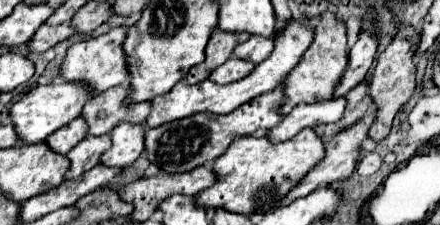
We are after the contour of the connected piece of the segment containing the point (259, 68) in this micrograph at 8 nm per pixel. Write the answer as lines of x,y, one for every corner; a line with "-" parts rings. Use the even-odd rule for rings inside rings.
288,23
288,27
274,39
274,51
268,55
268,59
264,59
262,63
258,63
254,67
254,71
246,77
246,79
240,79
238,83
232,83
232,85
216,85
212,83
210,79
202,81
202,83
196,83
196,85
188,85
184,79
178,81
170,93
166,95
160,95
156,99
152,99
152,111
146,119
148,127
158,127
158,125
164,125
164,123
170,123
170,121
176,121
176,119
182,119
182,117
188,117
188,115
196,115
196,113
214,113
214,115
226,115
230,111
234,111
236,107
240,107
242,103
258,97
258,95
264,95
272,89
276,89
284,75
292,71
292,67
296,67
298,59
302,57
302,51
306,51
306,47
310,45
310,39
312,39
312,29
306,27
306,25
298,25
298,23

